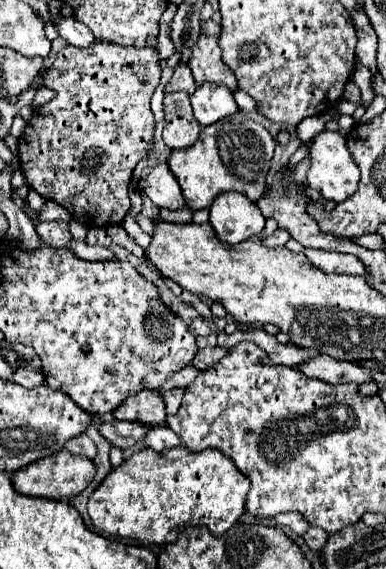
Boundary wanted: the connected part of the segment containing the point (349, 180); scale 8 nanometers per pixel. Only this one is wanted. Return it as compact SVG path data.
M323 130L317 136L313 136L311 144L309 144L309 160L311 160L311 164L309 164L309 172L307 172L307 184L309 184L309 188L317 190L325 200L339 204L357 190L359 168L355 166L349 150L345 146L345 136L341 136L339 132Z

